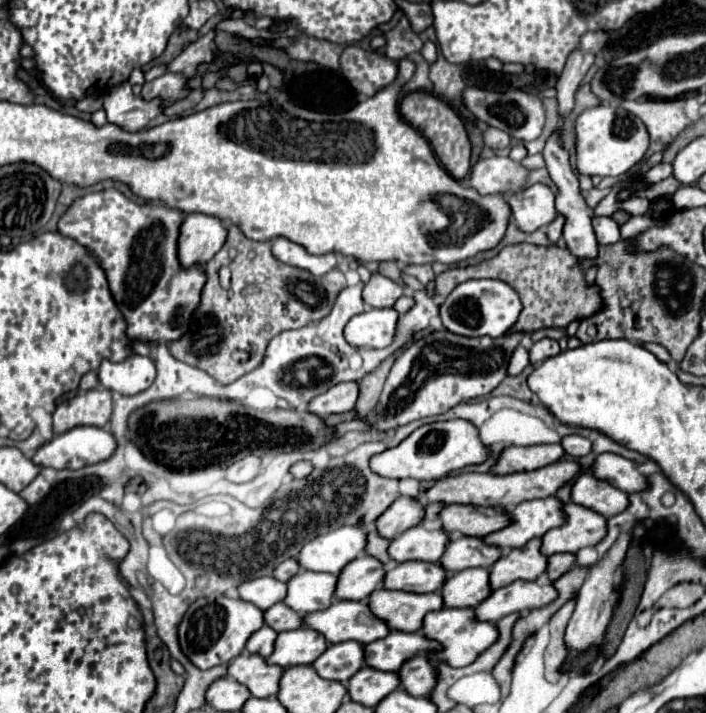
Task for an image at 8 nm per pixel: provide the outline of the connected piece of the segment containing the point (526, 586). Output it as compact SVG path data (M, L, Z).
M515 581L507 587L501 587L489 597L489 601L483 601L479 607L475 607L479 621L499 621L509 613L525 613L531 609L545 607L557 599L557 589L553 583L535 583L535 581Z

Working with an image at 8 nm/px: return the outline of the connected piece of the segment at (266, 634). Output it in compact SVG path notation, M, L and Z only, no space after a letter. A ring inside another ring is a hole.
M263 625L257 633L253 633L253 637L249 637L247 651L269 657L275 649L275 639L277 639L277 631L271 629L269 625Z

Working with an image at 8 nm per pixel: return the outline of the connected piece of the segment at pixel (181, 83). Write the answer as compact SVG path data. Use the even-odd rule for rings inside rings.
M165 73L165 75L153 79L151 83L145 83L141 97L145 101L161 99L161 107L169 107L187 97L187 93L191 91L187 81L189 81L189 77L183 73Z

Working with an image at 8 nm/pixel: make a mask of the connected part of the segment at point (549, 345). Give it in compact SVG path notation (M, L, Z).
M541 339L529 351L531 363L539 363L539 361L553 357L553 355L559 355L559 353L561 353L561 349L559 349L559 343L555 339Z

